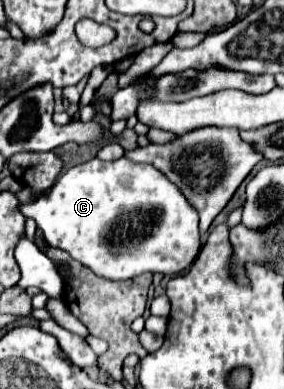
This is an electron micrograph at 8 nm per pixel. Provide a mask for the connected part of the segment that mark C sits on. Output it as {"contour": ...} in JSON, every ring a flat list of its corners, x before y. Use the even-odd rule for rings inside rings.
{"contour":[[94,157,88,163,80,163,68,169,46,195,38,197,38,201,34,203,30,201,22,205,20,209,22,215,36,221,52,247,66,251,72,259,80,261,96,275,102,275,106,279,132,279,142,273,178,275,190,267,200,251,198,213,194,213,194,207,186,203,186,197,178,191,178,187,174,187,174,183,170,183,166,175,162,175,156,167,148,163,132,163,126,157,118,161,100,161,98,157],[118,225,120,241,112,239,108,245,106,241,108,237,114,237,114,233,118,233]]}

